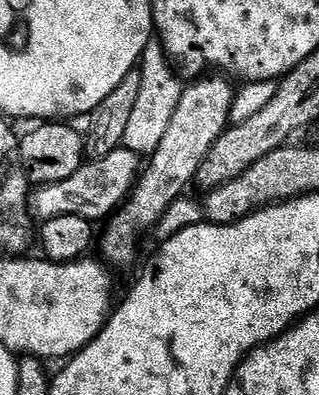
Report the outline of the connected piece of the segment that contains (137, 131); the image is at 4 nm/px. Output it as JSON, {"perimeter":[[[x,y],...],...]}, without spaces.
{"perimeter":[[[155,37],[145,45],[137,70],[141,73],[141,93],[137,93],[137,102],[133,114],[129,117],[129,126],[125,129],[123,147],[134,155],[149,157],[155,152],[157,145],[161,145],[161,140],[169,130],[169,120],[177,109],[177,101],[181,101],[185,83],[172,67],[171,58],[165,53],[163,44]]]}

